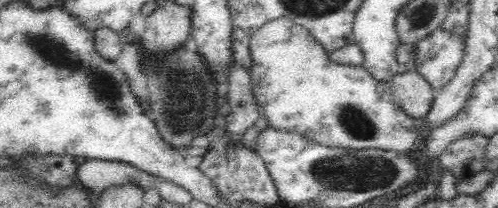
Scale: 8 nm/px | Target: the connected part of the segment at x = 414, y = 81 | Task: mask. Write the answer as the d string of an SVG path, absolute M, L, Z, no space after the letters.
M403 70L403 74L391 78L391 88L397 104L409 118L415 118L417 122L419 118L425 118L429 114L435 102L435 90L415 70Z

